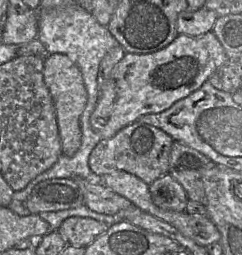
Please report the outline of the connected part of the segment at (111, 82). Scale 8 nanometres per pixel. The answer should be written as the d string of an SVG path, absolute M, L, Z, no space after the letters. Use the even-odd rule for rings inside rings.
M213 31L198 36L178 34L170 44L155 52L126 53L100 87L90 124L102 139L112 138L125 126L139 121L140 117L163 112L177 101L198 90L225 61L226 52Z

